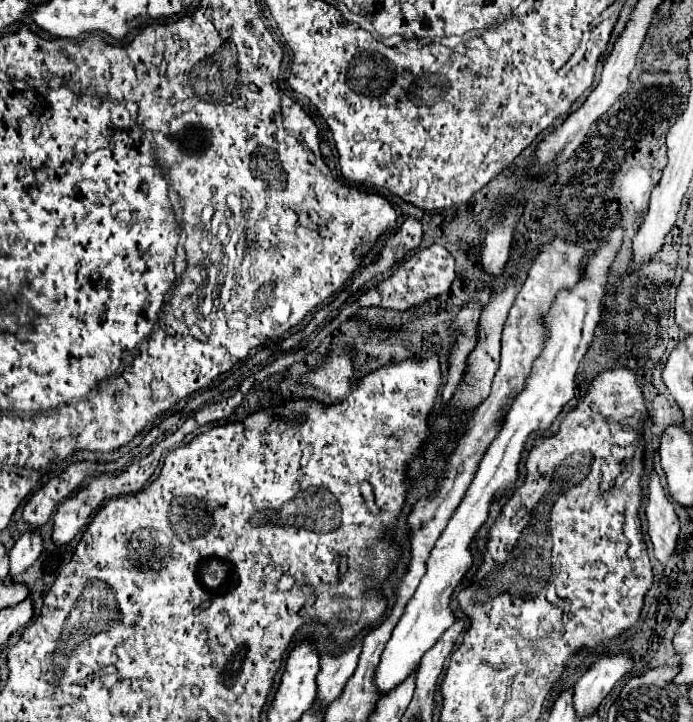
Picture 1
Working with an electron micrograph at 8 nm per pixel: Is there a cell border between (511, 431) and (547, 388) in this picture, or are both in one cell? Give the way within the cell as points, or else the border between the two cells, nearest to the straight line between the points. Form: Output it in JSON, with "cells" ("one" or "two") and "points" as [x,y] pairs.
{"cells":"one","points":[[511,429],[533,413]]}

